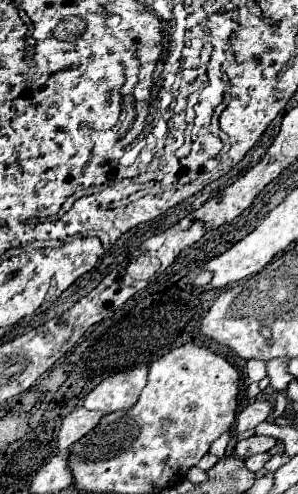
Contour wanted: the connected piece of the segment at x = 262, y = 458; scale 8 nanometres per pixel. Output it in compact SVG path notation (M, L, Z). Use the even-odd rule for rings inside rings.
M264 452L264 454L254 454L254 456L250 456L248 460L246 460L246 468L248 470L252 470L252 472L258 472L260 468L264 468L264 464L270 460L270 452Z

